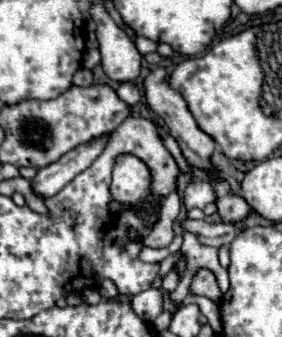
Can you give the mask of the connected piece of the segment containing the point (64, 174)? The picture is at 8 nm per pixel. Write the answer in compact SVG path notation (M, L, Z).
M108 134L90 140L88 144L80 144L74 150L66 152L56 164L48 164L48 168L40 168L36 178L32 180L32 190L38 196L54 196L58 190L62 190L76 174L84 172L96 156L104 150L104 144L108 144Z

